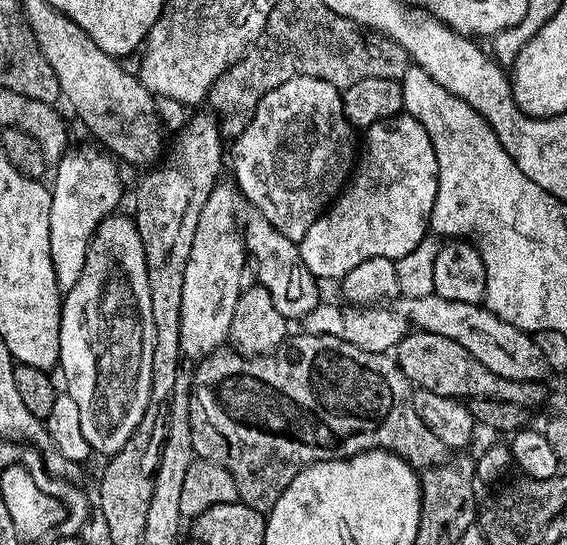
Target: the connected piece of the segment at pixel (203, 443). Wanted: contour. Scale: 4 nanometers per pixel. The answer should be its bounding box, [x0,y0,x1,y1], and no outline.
[188,335,449,514]

